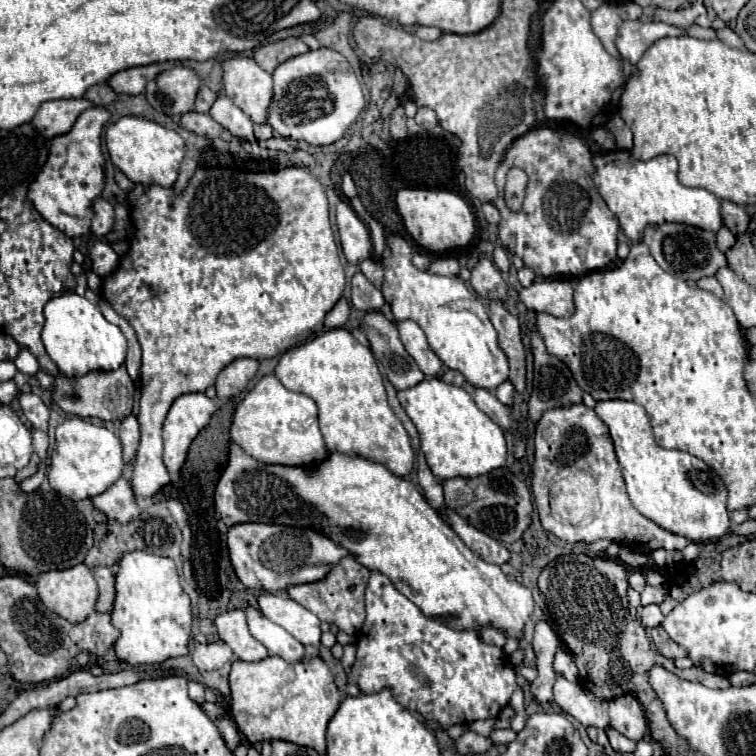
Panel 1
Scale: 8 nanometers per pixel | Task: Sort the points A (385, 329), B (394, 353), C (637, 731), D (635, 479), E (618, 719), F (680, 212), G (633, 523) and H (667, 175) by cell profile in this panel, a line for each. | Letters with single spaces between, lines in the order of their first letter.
A B
C E
D
F H
G

